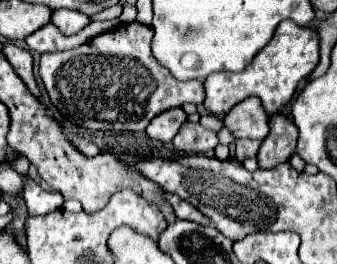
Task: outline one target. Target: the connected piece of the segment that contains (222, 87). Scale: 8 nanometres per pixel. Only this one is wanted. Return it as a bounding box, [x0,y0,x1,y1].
[206,19,318,115]

